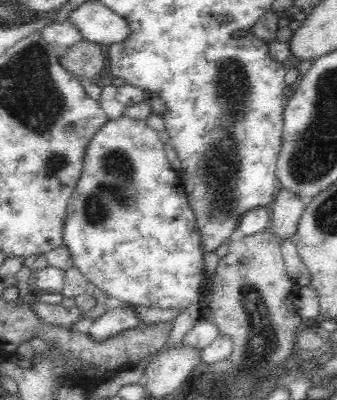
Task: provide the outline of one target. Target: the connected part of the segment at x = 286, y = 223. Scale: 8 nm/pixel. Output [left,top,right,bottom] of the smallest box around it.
[270,187,307,240]

